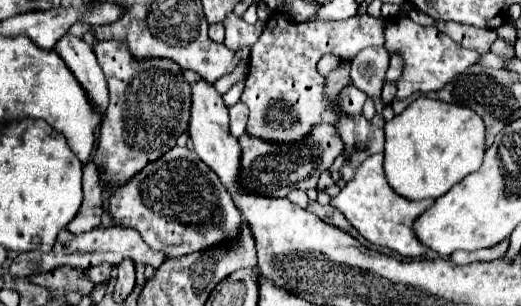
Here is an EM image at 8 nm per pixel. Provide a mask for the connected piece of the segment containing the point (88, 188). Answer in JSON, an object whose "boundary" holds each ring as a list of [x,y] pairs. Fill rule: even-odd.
{"boundary":[[[88,162],[84,166],[82,192],[84,192],[84,200],[82,200],[80,212],[74,216],[74,220],[70,220],[70,224],[66,228],[72,234],[82,234],[82,232],[98,228],[102,222],[102,216],[104,216],[104,204],[102,204],[104,188],[100,184],[98,168],[94,162]]]}

